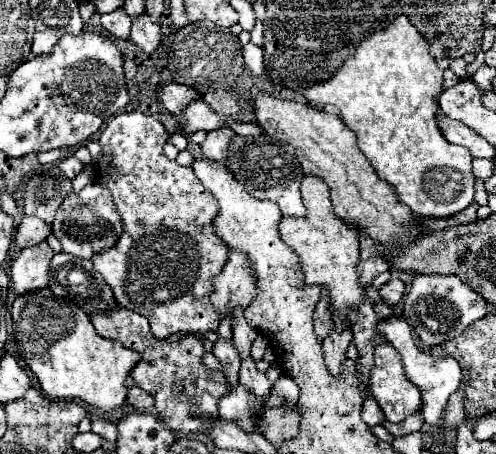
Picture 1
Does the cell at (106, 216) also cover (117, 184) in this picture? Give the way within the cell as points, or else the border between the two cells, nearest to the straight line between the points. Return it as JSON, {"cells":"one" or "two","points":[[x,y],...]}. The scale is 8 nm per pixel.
{"cells":"two","points":[[92,259],[95,253],[112,248],[122,231],[122,221],[116,212],[116,207],[113,205],[109,190],[96,183]]}

